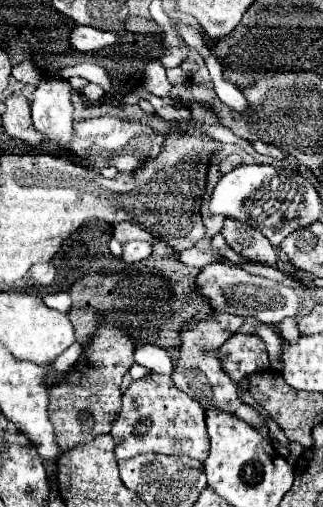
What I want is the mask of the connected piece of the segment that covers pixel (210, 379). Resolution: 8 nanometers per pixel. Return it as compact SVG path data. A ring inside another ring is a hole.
M213 311L205 321L191 321L191 323L185 323L183 325L183 343L181 343L181 359L175 363L175 371L173 371L173 381L175 385L185 391L189 397L193 397L195 401L199 401L205 411L211 409L211 407L217 407L217 409L225 409L225 413L237 413L237 417L241 417L245 423L253 425L255 429L259 429L259 433L263 437L269 437L269 441L277 443L271 433L269 433L269 427L265 425L263 417L247 403L241 401L239 393L241 391L247 391L249 387L249 377L243 377L243 383L237 385L219 365L217 357L213 355L213 351L217 347L221 347L235 331L239 331L243 325L243 317L237 317L237 315L229 315L229 313L219 313L219 311Z

